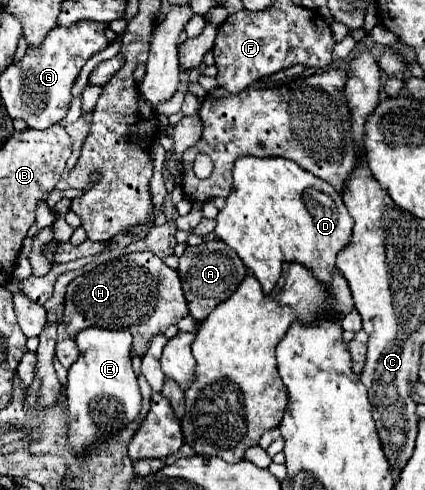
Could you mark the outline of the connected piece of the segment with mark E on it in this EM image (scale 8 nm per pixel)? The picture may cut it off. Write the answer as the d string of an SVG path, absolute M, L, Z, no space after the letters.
M86 328L76 336L80 348L78 360L68 370L66 404L68 404L68 446L78 462L88 452L106 442L112 434L118 434L124 426L134 422L142 408L142 396L138 380L132 372L130 344L132 334L128 330L102 330Z

